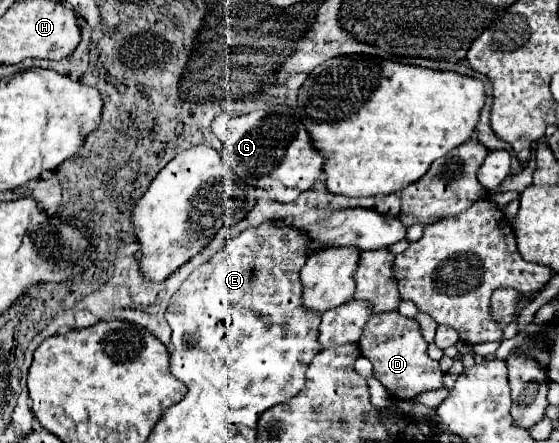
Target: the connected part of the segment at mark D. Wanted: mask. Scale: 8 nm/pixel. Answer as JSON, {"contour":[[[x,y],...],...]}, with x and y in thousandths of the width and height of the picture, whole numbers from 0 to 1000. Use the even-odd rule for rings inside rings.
{"contour":[[[691,704],[665,713],[651,736],[648,763],[640,767],[648,804],[655,804],[669,826],[669,849],[683,862],[701,898],[730,903],[762,880],[784,880],[791,871],[794,840],[787,822],[762,799],[762,767],[741,718],[716,713],[712,704]]]}

